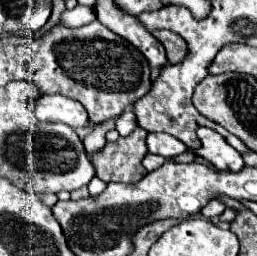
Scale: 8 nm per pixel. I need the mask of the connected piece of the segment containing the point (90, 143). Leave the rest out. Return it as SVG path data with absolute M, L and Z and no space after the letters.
M107 119L107 121L103 121L101 125L95 125L93 131L83 139L83 145L85 145L89 157L91 157L93 151L99 151L99 149L107 143L107 141L105 141L105 133L111 131L111 129L115 129L115 119Z

